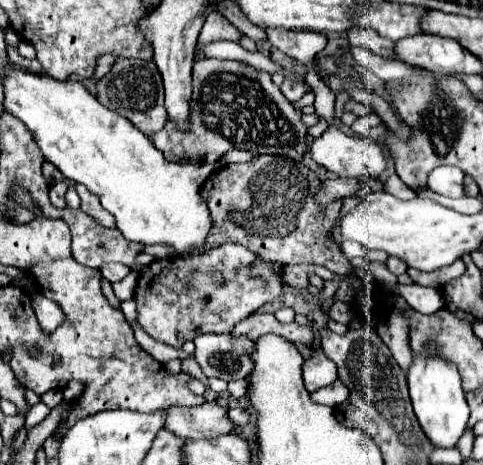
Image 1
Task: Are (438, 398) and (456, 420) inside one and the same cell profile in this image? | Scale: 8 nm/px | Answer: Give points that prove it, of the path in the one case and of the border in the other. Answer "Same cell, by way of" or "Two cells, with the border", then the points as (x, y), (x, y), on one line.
Same cell, by way of (450, 409)

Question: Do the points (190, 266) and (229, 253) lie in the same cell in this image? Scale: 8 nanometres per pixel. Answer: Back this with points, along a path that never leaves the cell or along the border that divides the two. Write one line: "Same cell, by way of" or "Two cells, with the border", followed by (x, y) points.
Same cell, by way of (225, 268)

